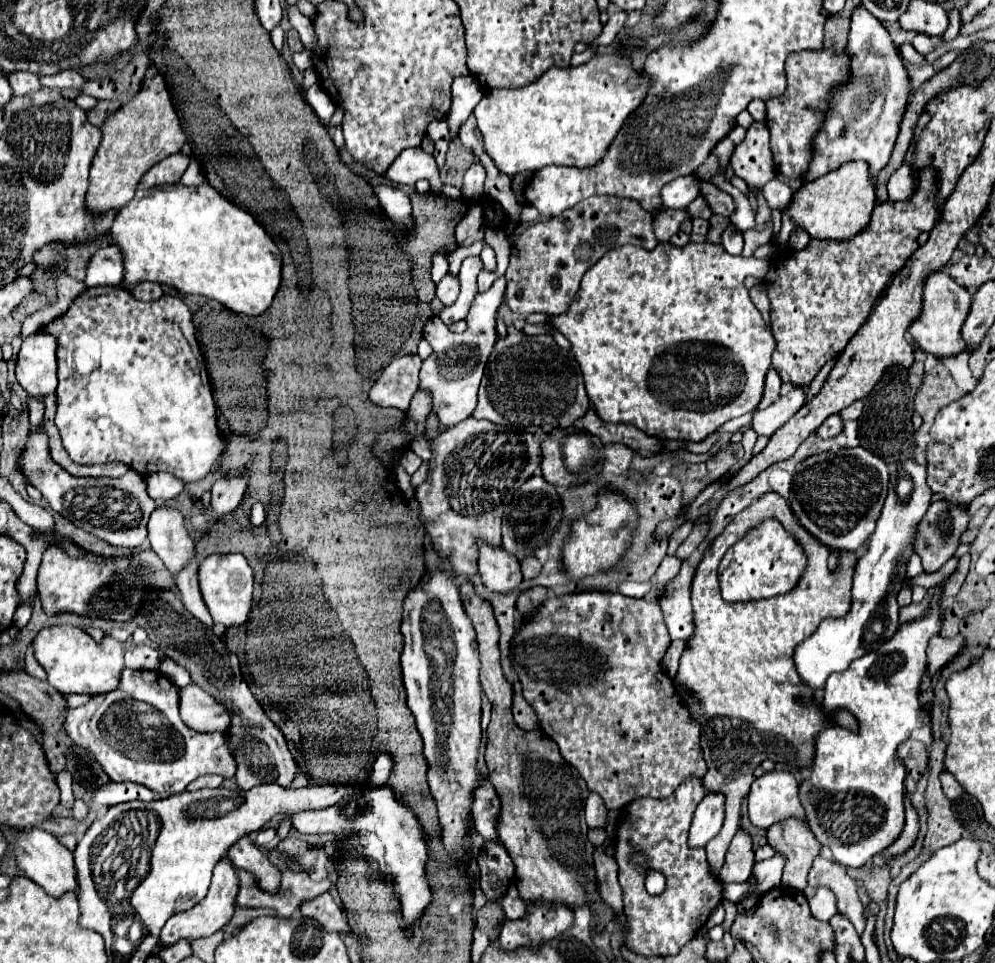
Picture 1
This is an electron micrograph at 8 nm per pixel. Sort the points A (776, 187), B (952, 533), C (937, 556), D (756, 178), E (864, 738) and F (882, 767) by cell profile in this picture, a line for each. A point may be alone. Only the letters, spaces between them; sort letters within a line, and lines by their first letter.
A
B C
D
E F

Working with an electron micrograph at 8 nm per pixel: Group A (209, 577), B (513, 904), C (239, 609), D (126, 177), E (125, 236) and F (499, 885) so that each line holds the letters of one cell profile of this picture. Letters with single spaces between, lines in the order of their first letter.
A C
B
D
E
F

